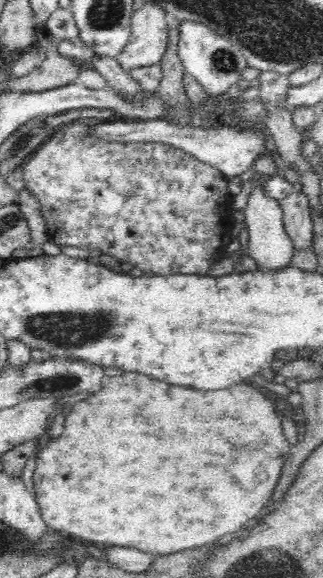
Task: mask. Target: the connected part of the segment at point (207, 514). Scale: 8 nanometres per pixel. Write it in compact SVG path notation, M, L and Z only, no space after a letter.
M124 371L124 373L122 373L122 374L121 374L121 375L117 375L117 376L112 376L112 377L109 377L109 378L107 378L107 379L106 379L106 381L105 381L105 383L103 383L103 384L102 384L102 386L101 386L101 387L100 387L100 388L97 388L97 389L95 389L95 390L93 390L93 394L91 394L91 395L90 395L90 396L88 396L88 397L87 397L87 398L86 398L86 399L83 399L83 400L80 400L80 401L78 401L78 402L76 402L76 403L75 403L75 404L74 404L74 405L73 405L73 406L72 406L72 410L71 410L71 411L70 411L70 412L69 412L69 413L68 413L68 414L67 414L67 415L66 415L66 418L65 418L65 424L64 424L64 430L63 430L63 432L62 432L62 433L61 433L61 435L60 435L60 436L58 436L58 438L57 438L57 439L56 439L56 440L52 440L52 439L51 439L51 438L48 438L48 440L47 440L47 441L46 441L46 442L45 442L45 444L44 444L44 445L43 445L43 446L42 446L42 447L41 447L41 448L40 448L40 450L39 450L39 452L38 452L38 454L37 454L37 462L36 462L36 469L35 469L35 472L34 472L34 476L33 476L33 479L34 479L34 490L35 490L35 491L36 491L36 494L35 494L35 496L36 496L36 500L37 500L37 503L38 503L38 504L39 504L39 508L40 508L40 509L41 509L41 514L42 514L42 515L43 515L43 518L44 518L44 519L46 519L46 525L48 525L48 528L50 528L50 530L52 530L52 531L56 531L56 532L57 532L57 533L61 533L61 534L68 534L68 535L69 535L69 536L72 536L72 537L73 537L73 538L78 538L78 539L80 539L80 540L82 540L82 541L84 541L84 542L87 542L87 543L88 543L88 544L89 544L89 543L90 543L90 544L95 544L95 545L97 545L97 546L100 546L100 547L105 547L105 546L110 546L110 545L122 545L122 546L130 546L130 548L137 548L137 549L138 549L138 550L141 550L141 551L144 551L144 552L147 552L147 553L150 553L150 554L151 554L151 555L152 555L152 556L156 556L156 555L171 555L171 554L174 554L174 553L177 553L177 552L180 552L180 551L185 551L185 550L188 550L188 549L191 549L191 548L194 548L194 547L202 547L202 546L204 546L204 545L207 545L207 544L206 544L206 542L208 542L208 543L216 543L216 542L212 542L212 540L216 540L216 541L218 541L218 540L220 540L220 538L222 538L222 537L224 537L224 534L228 534L228 535L230 535L230 532L232 532L232 533L235 533L235 532L236 532L236 531L237 531L237 530L238 530L238 529L241 529L241 528L242 528L242 527L243 527L243 526L242 526L242 524L246 524L246 525L248 525L248 524L249 524L249 523L250 523L250 522L251 522L251 521L252 521L252 520L254 520L254 519L255 519L255 518L256 518L256 517L258 517L258 516L259 516L259 515L260 515L260 514L261 514L261 513L263 513L263 512L265 512L265 510L266 510L266 507L267 507L267 506L268 506L268 504L270 504L270 502L271 502L271 500L270 500L270 498L273 498L273 496L272 496L272 494L274 494L274 490L276 490L276 486L278 486L278 482L280 482L280 476L282 476L282 468L284 468L284 462L286 462L286 460L288 460L288 458L290 458L290 452L291 452L291 450L290 450L290 448L291 448L291 447L290 447L290 442L288 442L288 440L286 440L286 438L284 438L284 434L282 434L282 416L280 416L280 414L278 414L278 412L276 412L276 405L274 405L274 402L271 402L271 401L270 401L270 400L269 400L269 399L268 399L268 398L267 398L267 397L266 397L266 396L265 396L265 395L264 395L264 394L262 394L262 392L260 392L260 391L258 391L258 389L257 389L257 386L256 386L256 385L248 385L248 384L245 384L245 383L243 383L243 382L242 382L242 384L240 384L240 383L238 383L238 384L234 384L234 386L229 386L229 387L228 387L228 388L224 388L224 390L218 390L218 392L196 392L196 390L190 390L190 388L174 388L174 386L170 386L170 384L166 384L166 382L164 382L164 381L161 381L161 380L158 380L158 379L155 379L155 378L154 378L154 377L151 377L151 376L148 376L148 375L145 375L145 374L142 374L142 373L136 373L136 372L128 372L128 371Z

